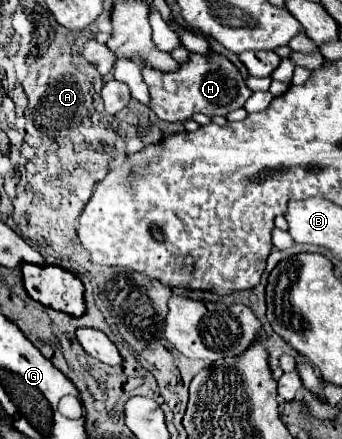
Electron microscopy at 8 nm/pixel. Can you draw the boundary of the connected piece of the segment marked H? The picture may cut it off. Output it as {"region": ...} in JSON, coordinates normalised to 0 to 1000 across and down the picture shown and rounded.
{"region":[[[553,118],[547,141],[523,146],[523,159],[512,164],[465,164],[442,150],[418,146],[418,182],[436,196],[442,232],[436,246],[488,278],[518,273],[553,273],[564,260],[594,255],[605,264],[664,264],[675,251],[693,251],[716,237],[716,228],[734,219],[728,196],[716,191],[711,173],[699,173],[699,159],[681,141],[670,141],[640,118],[611,118],[605,128]]]}

